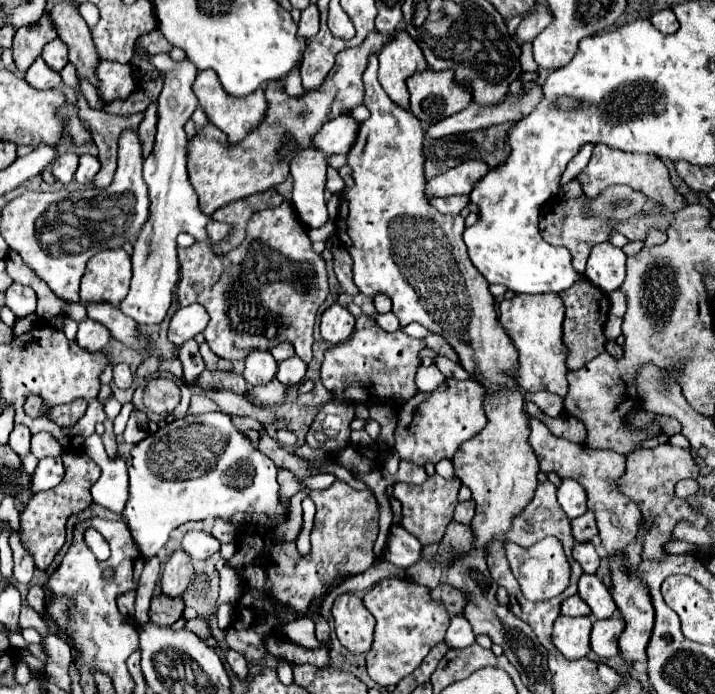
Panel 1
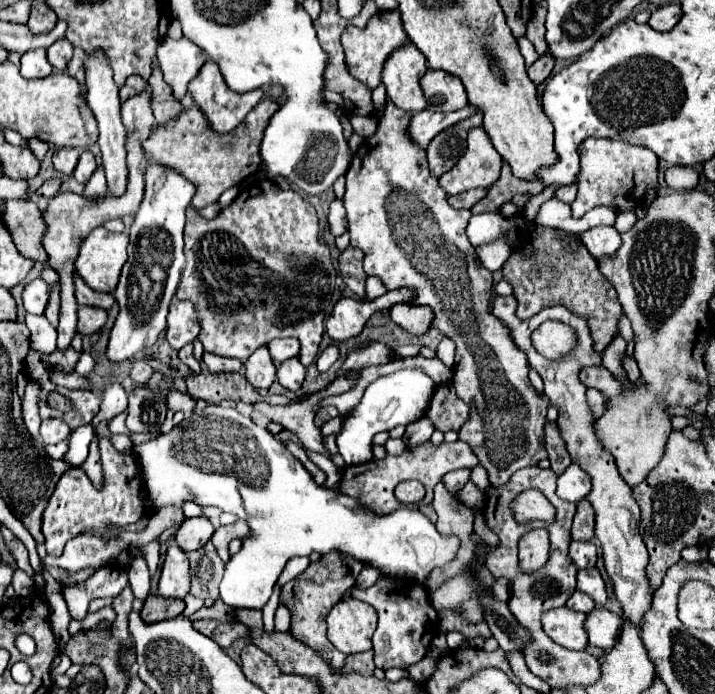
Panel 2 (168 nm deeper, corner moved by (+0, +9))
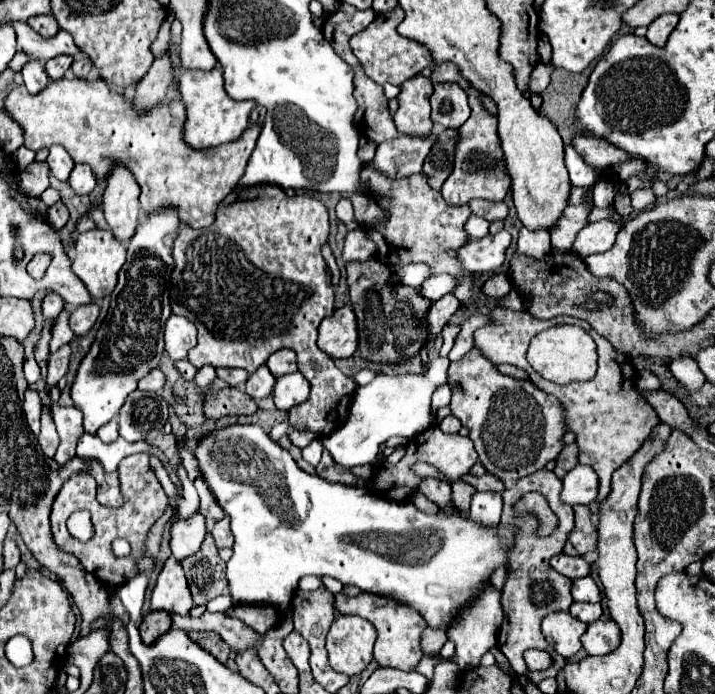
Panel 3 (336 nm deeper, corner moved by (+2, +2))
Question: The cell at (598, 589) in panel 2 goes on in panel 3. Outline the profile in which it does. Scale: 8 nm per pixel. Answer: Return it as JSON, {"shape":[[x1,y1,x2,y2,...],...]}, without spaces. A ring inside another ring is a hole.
{"shape":[[590,575,580,577,580,579,574,581,572,597,574,597,574,601,588,601,588,603,600,603,600,599,602,599,600,589,598,589,596,581]]}

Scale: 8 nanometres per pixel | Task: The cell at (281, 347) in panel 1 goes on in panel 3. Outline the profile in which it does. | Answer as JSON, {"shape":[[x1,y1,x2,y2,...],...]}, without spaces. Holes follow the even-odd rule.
{"shape":[[280,349,280,351,274,351,268,361,266,361,268,369,272,371,274,377,282,377,282,375,288,375,288,373,294,373,296,371,296,353,292,349]]}

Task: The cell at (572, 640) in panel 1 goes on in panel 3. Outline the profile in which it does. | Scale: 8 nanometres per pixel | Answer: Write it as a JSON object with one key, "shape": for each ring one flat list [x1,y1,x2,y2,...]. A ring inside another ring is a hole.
{"shape":[[550,613,544,617,542,621,542,633,546,637,546,641,554,647,554,651,558,651,564,657,574,657,580,649,580,637,586,631,586,623,574,619,570,613]]}

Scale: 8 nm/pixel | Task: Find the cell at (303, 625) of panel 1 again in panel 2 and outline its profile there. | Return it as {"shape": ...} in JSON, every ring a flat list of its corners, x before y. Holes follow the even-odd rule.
{"shape":[[278,606,276,616,274,616,274,628,278,632,288,632,290,630,290,610,286,606]]}

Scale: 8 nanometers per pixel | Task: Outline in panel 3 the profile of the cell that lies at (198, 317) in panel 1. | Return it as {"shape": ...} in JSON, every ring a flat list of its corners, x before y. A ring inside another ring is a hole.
{"shape":[[172,315,166,321,164,339,166,339,166,351,170,359,180,361,196,345,196,327,186,317]]}

